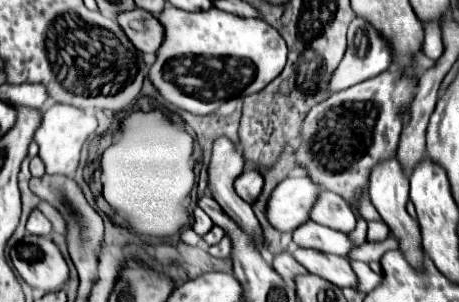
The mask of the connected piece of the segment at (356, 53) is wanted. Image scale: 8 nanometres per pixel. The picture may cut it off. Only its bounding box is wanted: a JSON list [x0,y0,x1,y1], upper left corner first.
[329,16,395,92]

